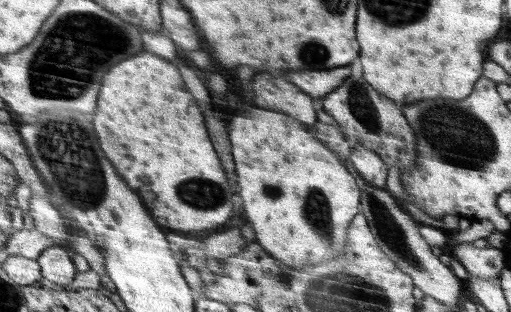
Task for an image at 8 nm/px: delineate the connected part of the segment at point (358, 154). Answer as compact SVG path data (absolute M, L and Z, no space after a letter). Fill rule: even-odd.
M354 144L349 158L366 183L379 189L386 188L388 167L376 153Z

